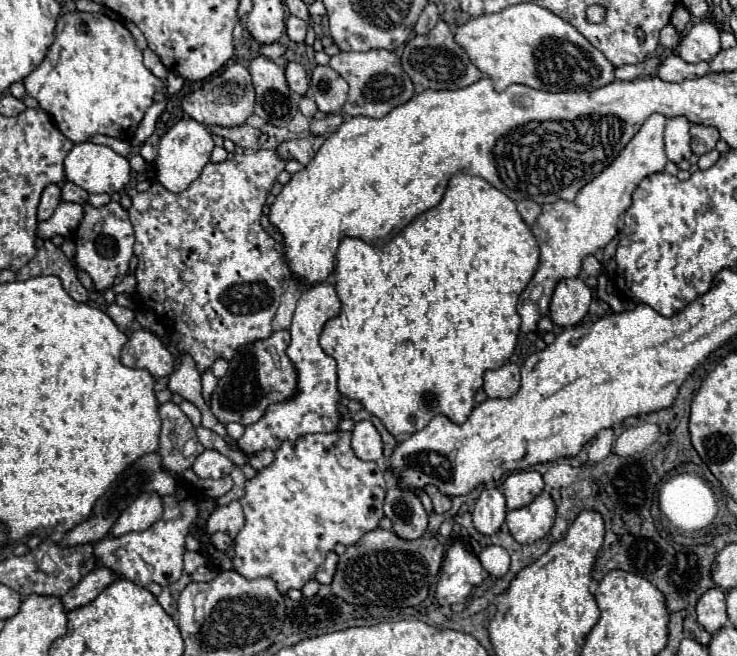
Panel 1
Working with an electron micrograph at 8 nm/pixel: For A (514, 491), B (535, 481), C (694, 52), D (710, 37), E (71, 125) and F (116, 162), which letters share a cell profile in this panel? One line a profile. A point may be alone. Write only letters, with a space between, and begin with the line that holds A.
A B
C D
E
F

